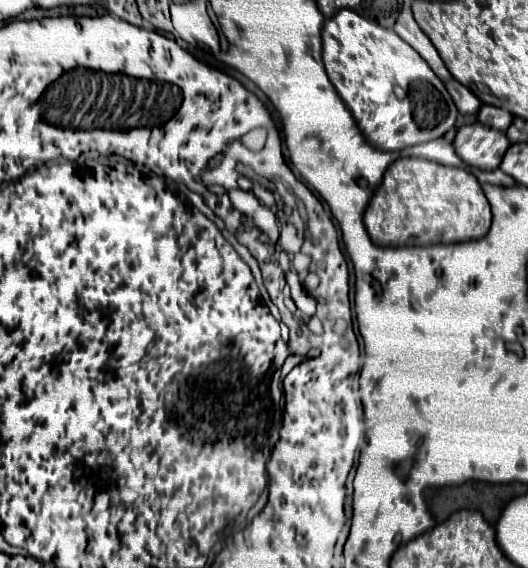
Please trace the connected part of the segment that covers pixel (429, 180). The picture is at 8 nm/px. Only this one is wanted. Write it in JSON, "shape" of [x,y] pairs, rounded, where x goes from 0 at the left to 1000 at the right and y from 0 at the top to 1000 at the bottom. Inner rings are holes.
{"shape":[[[769,276],[746,283],[727,305],[723,326],[689,375],[693,407],[708,431],[822,431],[909,421],[932,389],[924,350],[902,312],[867,294],[845,294],[811,280]]]}

